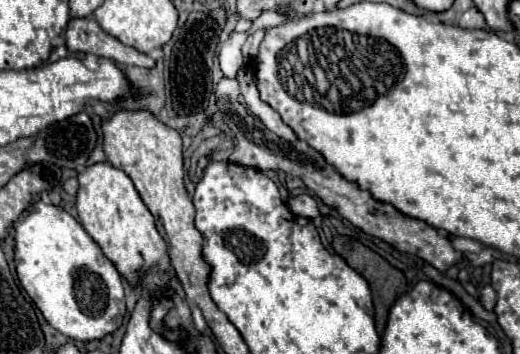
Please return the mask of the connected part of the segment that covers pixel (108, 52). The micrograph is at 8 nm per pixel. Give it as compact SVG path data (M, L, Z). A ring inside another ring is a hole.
M72 18L66 28L66 44L70 52L96 54L102 58L116 60L124 66L142 66L154 68L156 60L144 52L138 52L132 46L122 44L114 36L102 32L94 18Z

